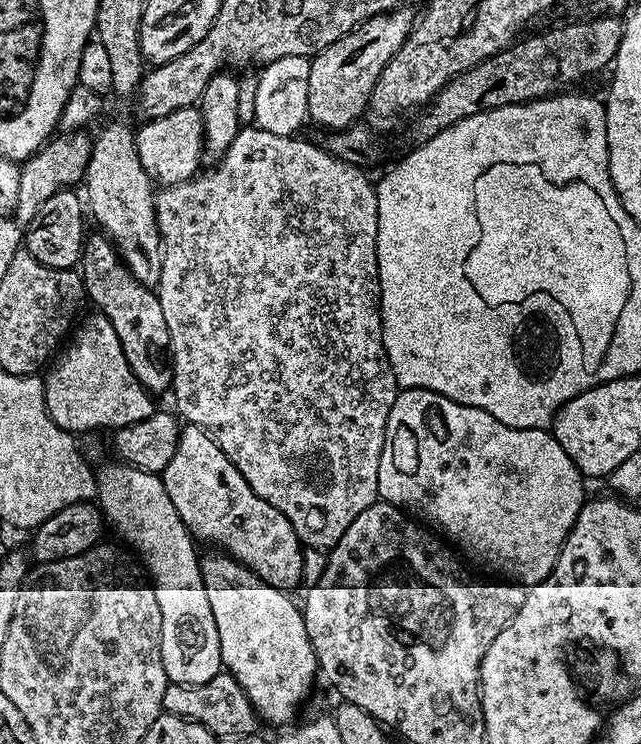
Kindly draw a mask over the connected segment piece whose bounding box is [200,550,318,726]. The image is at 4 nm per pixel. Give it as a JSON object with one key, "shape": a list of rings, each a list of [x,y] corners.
{"shape":[[[208,550],[200,556],[200,573],[202,586],[206,586],[206,598],[210,601],[210,611],[214,614],[214,626],[218,626],[221,665],[236,679],[238,686],[246,690],[246,698],[250,698],[256,715],[265,725],[291,725],[297,719],[300,703],[311,694],[312,683],[318,680],[314,646],[310,646],[310,634],[306,634],[301,605],[297,601],[295,604],[289,593],[264,584],[262,578],[255,576],[234,557],[216,550]]]}

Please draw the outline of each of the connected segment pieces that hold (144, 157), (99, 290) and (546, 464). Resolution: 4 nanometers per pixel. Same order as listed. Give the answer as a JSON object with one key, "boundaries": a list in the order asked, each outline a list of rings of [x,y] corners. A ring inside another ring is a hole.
{"boundaries":[[[[199,107],[174,110],[166,118],[144,120],[141,128],[135,129],[138,158],[157,185],[181,184],[191,180],[201,171],[200,160],[204,155],[204,123]]],[[[103,234],[89,235],[82,257],[84,290],[89,301],[97,304],[99,315],[105,316],[122,342],[126,362],[141,384],[153,394],[167,393],[172,387],[172,351],[166,314],[162,314],[159,295],[149,285],[138,282],[124,265],[112,241]]],[[[405,388],[397,391],[396,401],[390,410],[390,418],[386,422],[382,458],[378,462],[377,497],[383,503],[393,504],[395,508],[399,508],[421,521],[429,520],[429,522],[424,521],[429,525],[437,524],[438,527],[444,528],[445,533],[443,532],[443,535],[461,553],[464,551],[474,563],[481,564],[488,571],[485,573],[495,574],[505,581],[525,586],[542,583],[554,570],[556,559],[560,553],[560,546],[567,538],[569,530],[574,526],[576,515],[580,513],[580,505],[585,503],[586,495],[584,496],[583,483],[585,484],[585,481],[582,479],[579,470],[576,469],[574,462],[566,454],[566,450],[562,450],[562,446],[551,431],[543,428],[506,426],[502,422],[498,422],[498,418],[494,418],[494,414],[486,414],[486,410],[478,410],[474,406],[459,404],[442,394],[431,392],[425,388]]]]}

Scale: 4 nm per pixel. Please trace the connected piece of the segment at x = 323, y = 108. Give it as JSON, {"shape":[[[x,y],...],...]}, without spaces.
{"shape":[[[405,6],[396,8],[392,12],[378,14],[366,22],[362,22],[350,34],[338,38],[338,42],[326,46],[326,50],[311,57],[309,89],[307,91],[307,110],[311,123],[321,124],[324,130],[350,128],[361,119],[360,115],[363,112],[369,111],[368,103],[372,97],[372,91],[382,70],[386,70],[386,62],[390,62],[390,58],[394,58],[394,54],[398,54],[402,42],[406,42],[406,38],[412,33],[414,12],[412,16],[410,8]]]}

